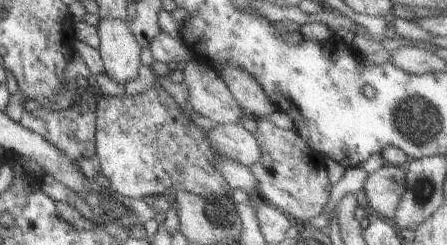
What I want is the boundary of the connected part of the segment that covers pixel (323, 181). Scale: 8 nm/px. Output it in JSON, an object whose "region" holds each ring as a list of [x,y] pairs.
{"region":[[[266,117],[256,121],[256,131],[252,134],[261,151],[261,158],[247,168],[257,179],[257,191],[264,203],[277,207],[294,223],[308,225],[327,202],[331,183],[326,176],[323,157],[310,149],[296,130],[284,130],[274,126]]]}

